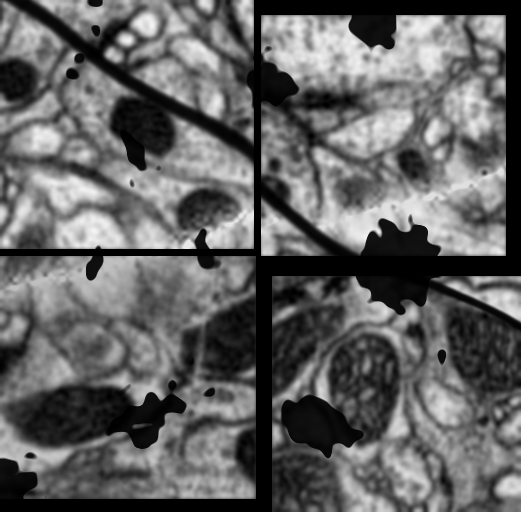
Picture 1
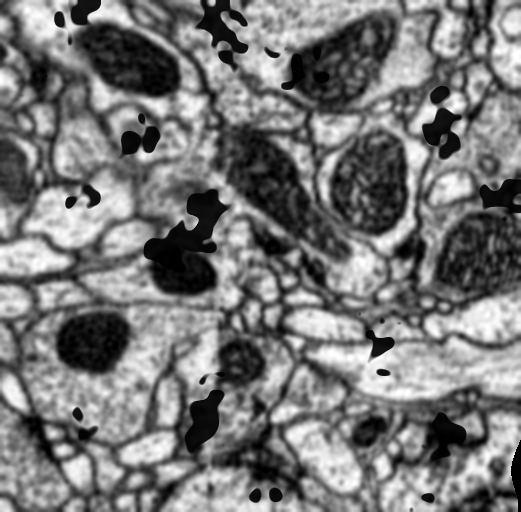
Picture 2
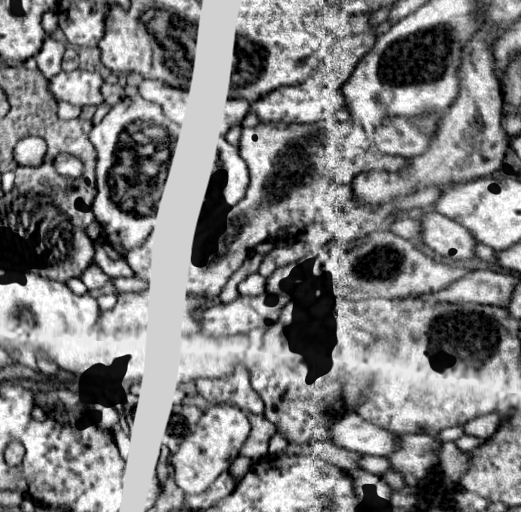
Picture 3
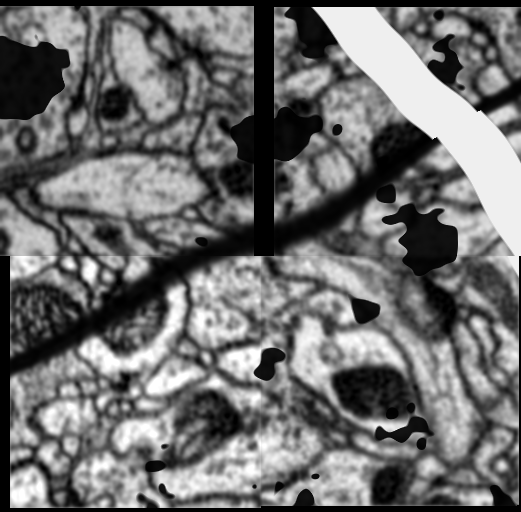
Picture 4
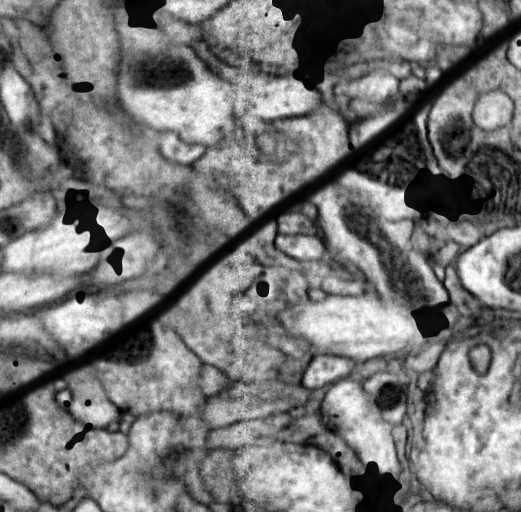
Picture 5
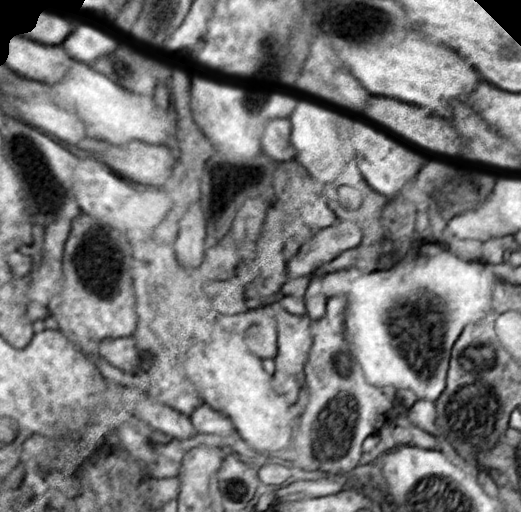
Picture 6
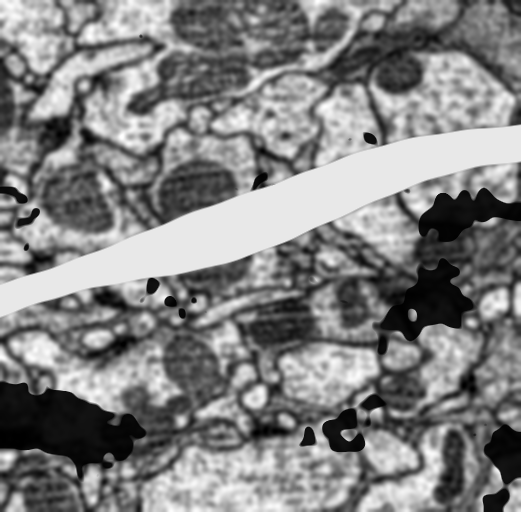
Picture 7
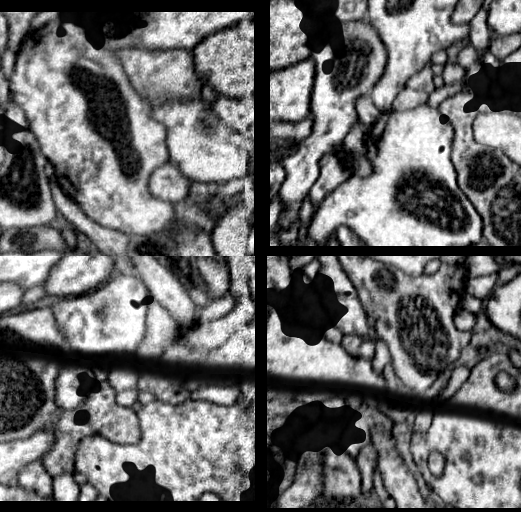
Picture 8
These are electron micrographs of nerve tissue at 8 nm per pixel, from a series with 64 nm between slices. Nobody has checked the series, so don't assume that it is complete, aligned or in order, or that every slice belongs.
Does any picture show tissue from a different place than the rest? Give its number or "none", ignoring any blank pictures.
7

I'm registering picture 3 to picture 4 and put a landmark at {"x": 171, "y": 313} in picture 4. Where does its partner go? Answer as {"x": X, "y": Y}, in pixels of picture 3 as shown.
{"x": 225, "y": 159}

